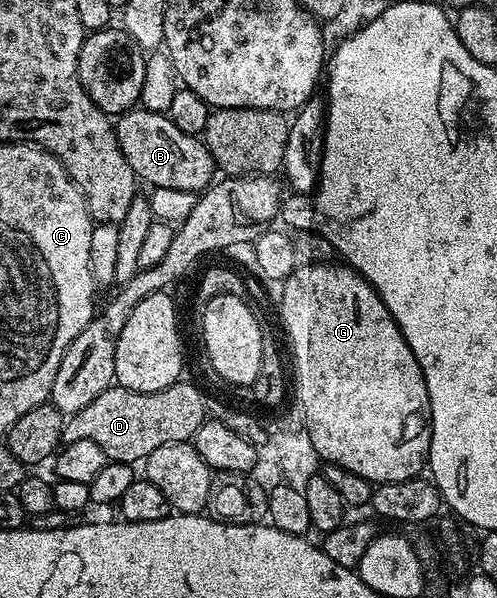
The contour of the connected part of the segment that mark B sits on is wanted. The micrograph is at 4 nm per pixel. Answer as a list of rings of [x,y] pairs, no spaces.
[[[144,109],[127,111],[116,120],[115,130],[127,165],[131,165],[138,180],[146,179],[150,188],[201,193],[214,182],[215,164],[204,142],[196,135],[183,133],[183,129],[175,129],[168,114]]]

